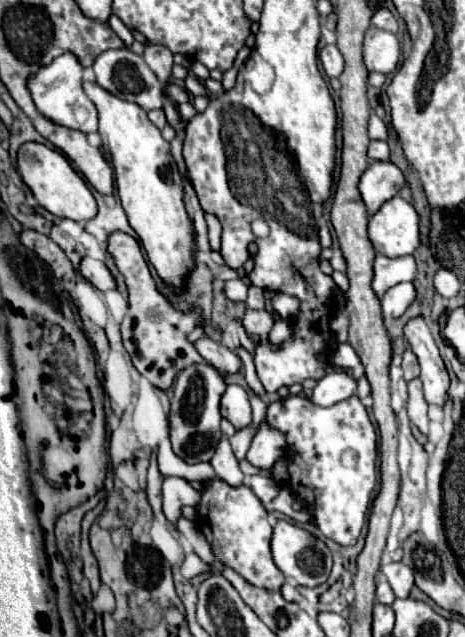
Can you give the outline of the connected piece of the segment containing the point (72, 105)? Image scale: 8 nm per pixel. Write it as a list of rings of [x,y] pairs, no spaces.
[[[68,51],[60,57],[56,57],[54,63],[50,63],[48,67],[42,67],[34,77],[30,77],[28,89],[32,93],[32,99],[38,107],[38,111],[44,117],[52,119],[58,125],[78,129],[82,133],[92,133],[98,129],[98,115],[96,115],[94,103],[84,93],[82,75],[84,75],[84,67],[82,67],[80,59],[76,59],[76,55],[72,55]]]

